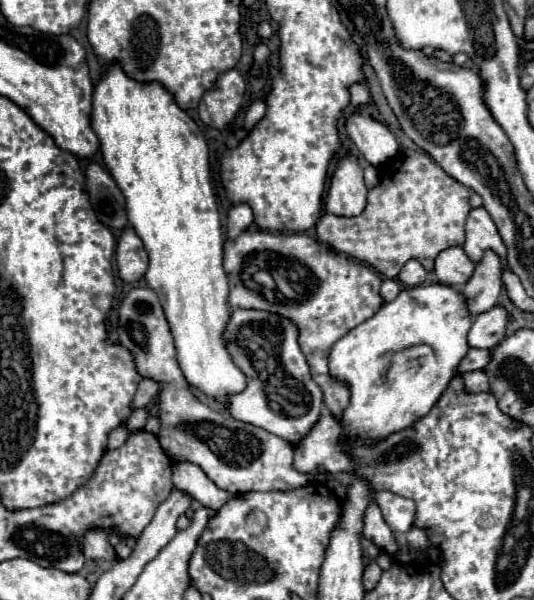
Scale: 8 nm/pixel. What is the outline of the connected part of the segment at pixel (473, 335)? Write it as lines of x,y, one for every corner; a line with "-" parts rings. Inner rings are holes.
495,306
473,318
473,326
469,330
469,346
475,348
495,348
507,330
509,314
503,306

